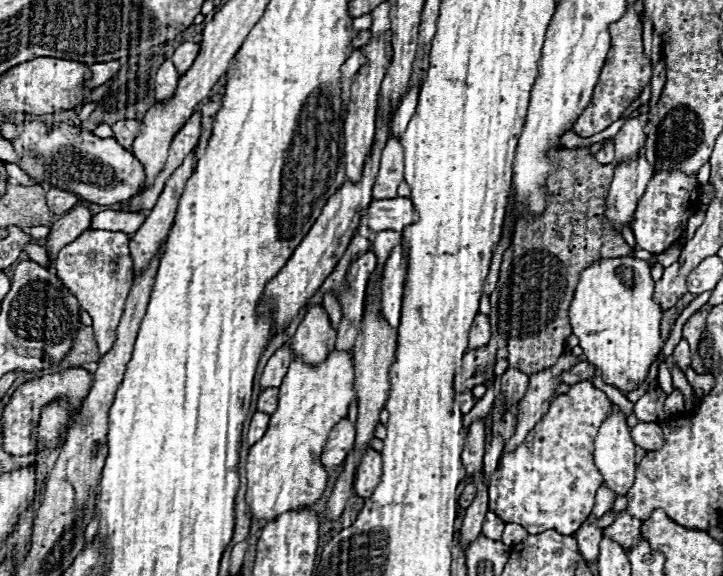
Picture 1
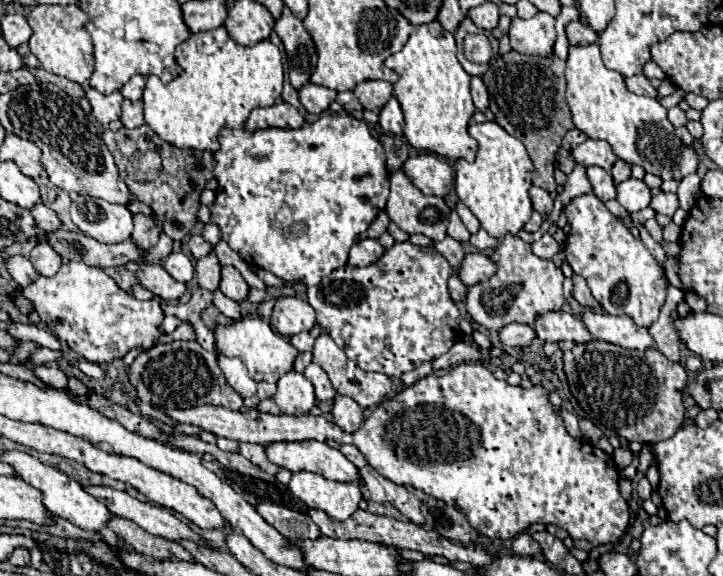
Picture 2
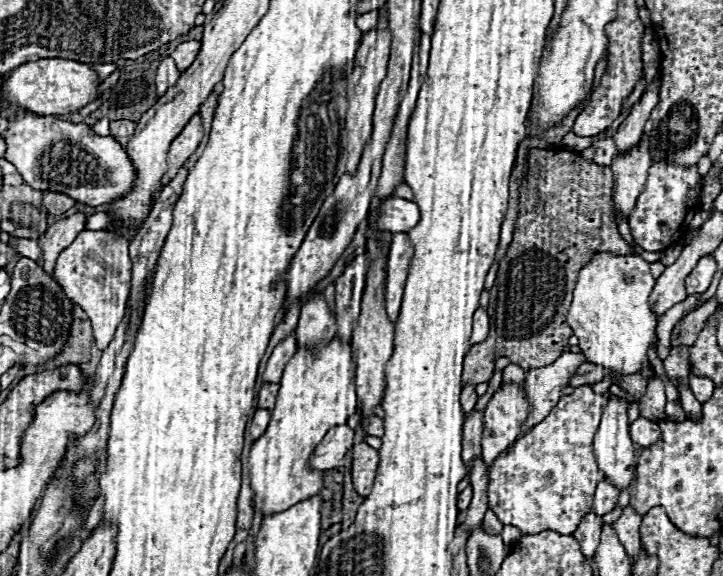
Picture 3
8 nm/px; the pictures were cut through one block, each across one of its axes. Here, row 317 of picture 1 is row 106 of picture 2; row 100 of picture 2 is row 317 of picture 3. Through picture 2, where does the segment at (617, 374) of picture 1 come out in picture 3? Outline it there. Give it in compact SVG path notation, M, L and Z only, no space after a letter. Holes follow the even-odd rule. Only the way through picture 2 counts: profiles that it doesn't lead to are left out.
M596 254L578 274L574 288L574 300L568 310L568 324L580 338L582 354L588 362L608 370L608 376L592 389L597 394L607 395L614 382L614 374L622 378L630 374L642 374L648 364L648 350L656 346L658 316L648 304L648 296L654 288L650 264L640 256L612 256Z

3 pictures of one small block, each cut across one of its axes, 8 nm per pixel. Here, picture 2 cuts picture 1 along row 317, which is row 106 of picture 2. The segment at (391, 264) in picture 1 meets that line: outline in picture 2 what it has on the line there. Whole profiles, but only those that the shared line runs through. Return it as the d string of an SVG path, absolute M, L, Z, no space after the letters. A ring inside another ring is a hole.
M392 96L388 100L388 104L382 108L380 112L380 122L382 130L386 134L394 134L394 136L400 136L402 134L402 128L404 128L404 116L402 116L402 108L396 100L396 96Z

